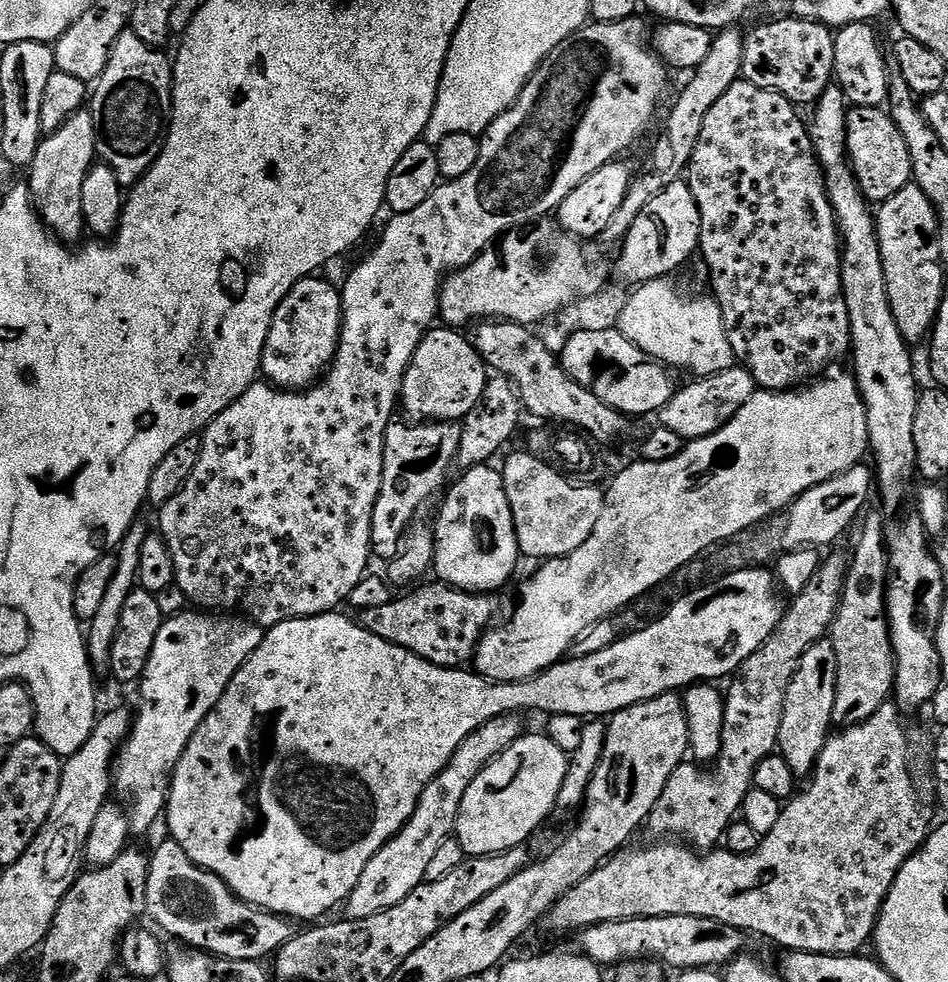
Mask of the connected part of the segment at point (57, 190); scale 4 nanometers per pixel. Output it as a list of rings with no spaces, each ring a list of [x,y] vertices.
[[[88,110],[75,112],[58,131],[47,133],[37,143],[26,183],[28,191],[32,193],[32,203],[40,213],[44,227],[55,233],[61,241],[76,242],[72,240],[85,235],[82,182],[86,182],[86,174],[97,160],[94,118]]]

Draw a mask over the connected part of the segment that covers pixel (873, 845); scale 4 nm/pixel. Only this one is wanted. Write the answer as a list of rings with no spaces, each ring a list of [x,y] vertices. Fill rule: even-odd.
[[[889,702],[880,707],[878,714],[874,714],[866,722],[829,735],[826,746],[816,763],[816,769],[807,781],[808,789],[805,792],[803,789],[781,807],[778,823],[774,825],[774,830],[770,830],[770,834],[766,834],[761,839],[758,850],[745,856],[736,856],[727,850],[708,850],[700,855],[684,842],[652,842],[656,844],[650,845],[649,848],[636,848],[633,852],[621,850],[611,856],[598,870],[594,870],[590,878],[582,878],[582,882],[578,882],[574,890],[566,893],[548,911],[546,924],[549,924],[556,932],[574,931],[575,933],[577,930],[583,930],[602,922],[618,922],[647,916],[697,916],[710,918],[714,922],[722,922],[726,926],[734,926],[746,934],[752,935],[753,932],[756,936],[765,936],[766,939],[781,944],[781,949],[790,952],[809,952],[827,956],[850,956],[859,953],[863,949],[860,947],[867,940],[869,943],[873,939],[876,922],[880,918],[884,900],[890,894],[890,886],[894,886],[894,878],[898,870],[902,870],[904,863],[924,845],[930,831],[928,815],[931,814],[932,808],[928,805],[928,796],[924,793],[923,786],[916,781],[916,775],[920,772],[920,760],[916,757],[915,750],[912,749],[912,740],[908,737],[908,728],[904,725],[904,719],[906,719],[905,713],[895,703]]]

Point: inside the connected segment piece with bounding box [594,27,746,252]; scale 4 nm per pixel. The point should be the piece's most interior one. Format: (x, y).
(721, 69)

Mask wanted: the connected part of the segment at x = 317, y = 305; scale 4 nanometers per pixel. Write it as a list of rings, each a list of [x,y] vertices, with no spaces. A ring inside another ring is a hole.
[[[313,274],[300,280],[282,298],[272,319],[270,334],[264,347],[265,357],[276,356],[275,387],[285,390],[311,388],[332,366],[340,348],[340,327],[344,321],[341,289]]]

